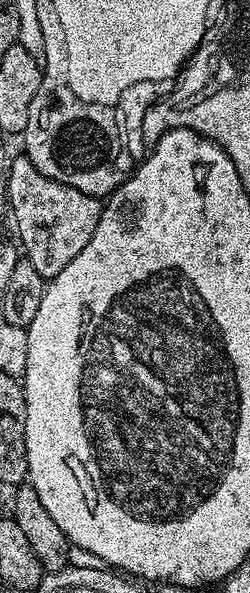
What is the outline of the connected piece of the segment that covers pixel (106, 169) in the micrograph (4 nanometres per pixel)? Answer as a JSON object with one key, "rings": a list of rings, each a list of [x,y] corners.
{"rings":[[[55,22],[45,23],[42,42],[46,42],[46,58],[42,61],[44,77],[38,86],[38,94],[34,94],[34,102],[30,102],[30,122],[26,122],[26,130],[22,133],[22,140],[24,140],[24,148],[22,148],[23,155],[28,156],[30,162],[34,162],[34,166],[38,166],[38,170],[42,170],[42,174],[46,178],[54,178],[66,186],[74,186],[74,190],[82,190],[82,194],[90,194],[97,198],[107,198],[116,191],[118,186],[122,186],[122,182],[128,180],[128,177],[132,175],[138,161],[145,155],[146,145],[144,143],[144,135],[142,134],[142,118],[144,117],[144,113],[143,111],[137,110],[137,112],[124,112],[121,116],[115,116],[112,110],[100,110],[97,111],[100,112],[97,116],[76,116],[76,108],[79,109],[81,107],[81,102],[74,93],[68,90],[68,59],[66,58],[66,46],[64,45],[62,26]]]}

